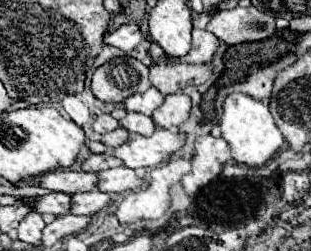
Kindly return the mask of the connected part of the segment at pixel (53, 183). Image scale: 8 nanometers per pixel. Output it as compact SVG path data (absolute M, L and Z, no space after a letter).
M57 169L57 171L45 173L39 179L39 185L51 191L73 195L73 193L97 189L97 181L99 181L97 173L87 173L81 169Z

